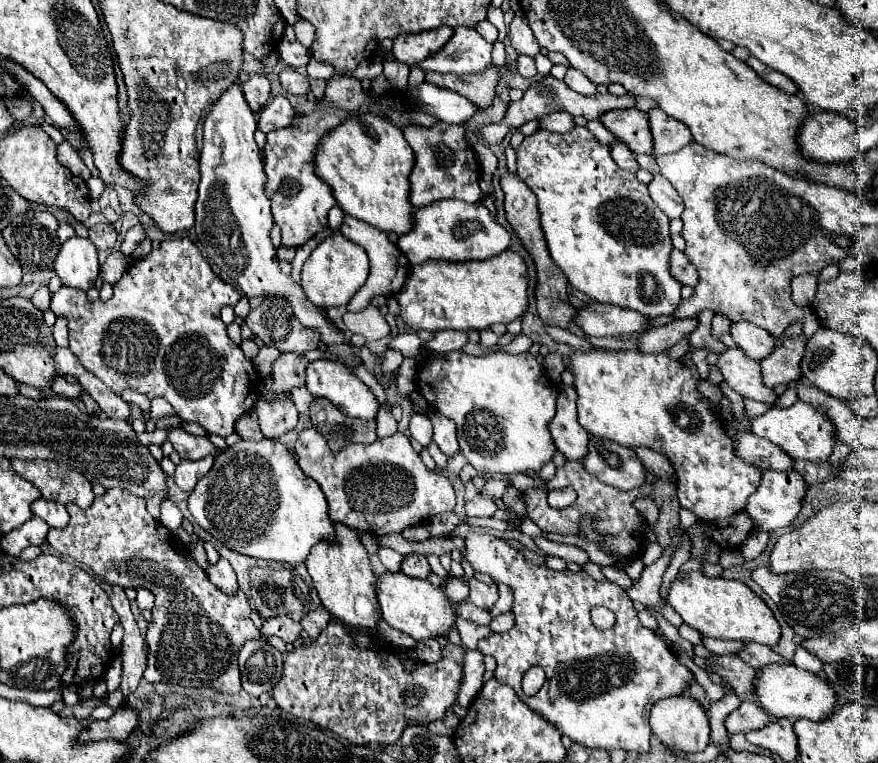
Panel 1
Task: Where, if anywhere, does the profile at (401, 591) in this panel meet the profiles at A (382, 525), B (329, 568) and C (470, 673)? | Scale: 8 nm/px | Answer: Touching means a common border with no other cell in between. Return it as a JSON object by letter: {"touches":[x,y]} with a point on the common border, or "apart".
{"A":"apart","B":{"touches":[377,598]},"C":"apart"}

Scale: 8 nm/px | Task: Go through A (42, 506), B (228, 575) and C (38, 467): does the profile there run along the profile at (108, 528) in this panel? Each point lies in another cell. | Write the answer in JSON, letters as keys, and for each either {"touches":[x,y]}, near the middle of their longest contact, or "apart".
{"A":{"touches":[68,521]},"B":{"touches":[218,587]},"C":{"touches":[80,506]}}

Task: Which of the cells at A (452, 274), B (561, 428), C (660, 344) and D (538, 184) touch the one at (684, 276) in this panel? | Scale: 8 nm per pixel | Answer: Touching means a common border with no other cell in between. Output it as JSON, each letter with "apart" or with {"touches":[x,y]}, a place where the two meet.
{"A":"apart","B":"apart","C":"apart","D":{"touches":[669,270]}}

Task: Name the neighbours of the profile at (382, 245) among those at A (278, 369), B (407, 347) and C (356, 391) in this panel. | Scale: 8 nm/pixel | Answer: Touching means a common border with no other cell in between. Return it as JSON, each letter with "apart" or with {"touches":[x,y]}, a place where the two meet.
{"A":"apart","B":"apart","C":"apart"}

